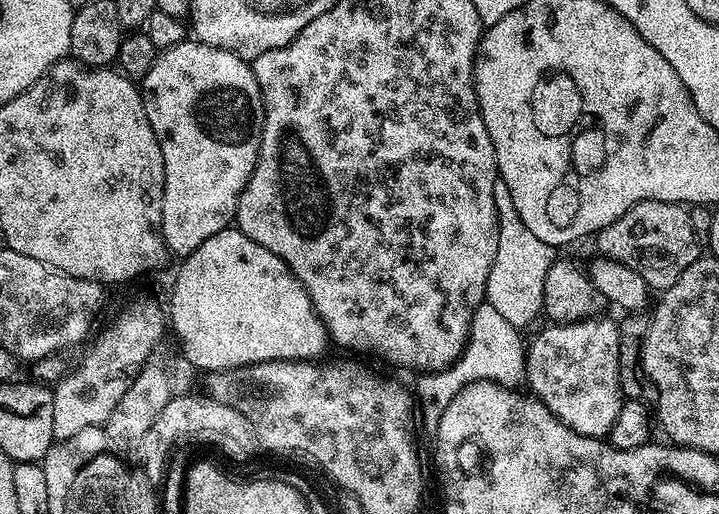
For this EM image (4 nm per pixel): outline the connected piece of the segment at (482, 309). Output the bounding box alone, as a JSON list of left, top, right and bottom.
[414,302,526,434]

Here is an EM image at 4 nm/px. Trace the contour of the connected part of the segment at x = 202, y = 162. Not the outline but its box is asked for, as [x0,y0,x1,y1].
[140,38,264,258]

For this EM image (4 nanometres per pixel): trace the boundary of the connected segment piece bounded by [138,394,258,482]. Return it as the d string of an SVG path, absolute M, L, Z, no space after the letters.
M173 395L172 400L166 402L166 410L154 418L154 426L150 426L140 439L138 453L144 463L142 472L149 481L156 482L164 476L169 455L177 447L176 440L216 440L217 446L232 460L244 460L252 451L257 451L258 437L253 424L234 406L213 400L211 395L203 395Z

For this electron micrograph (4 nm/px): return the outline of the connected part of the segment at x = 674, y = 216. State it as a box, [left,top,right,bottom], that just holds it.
[594,200,702,290]

